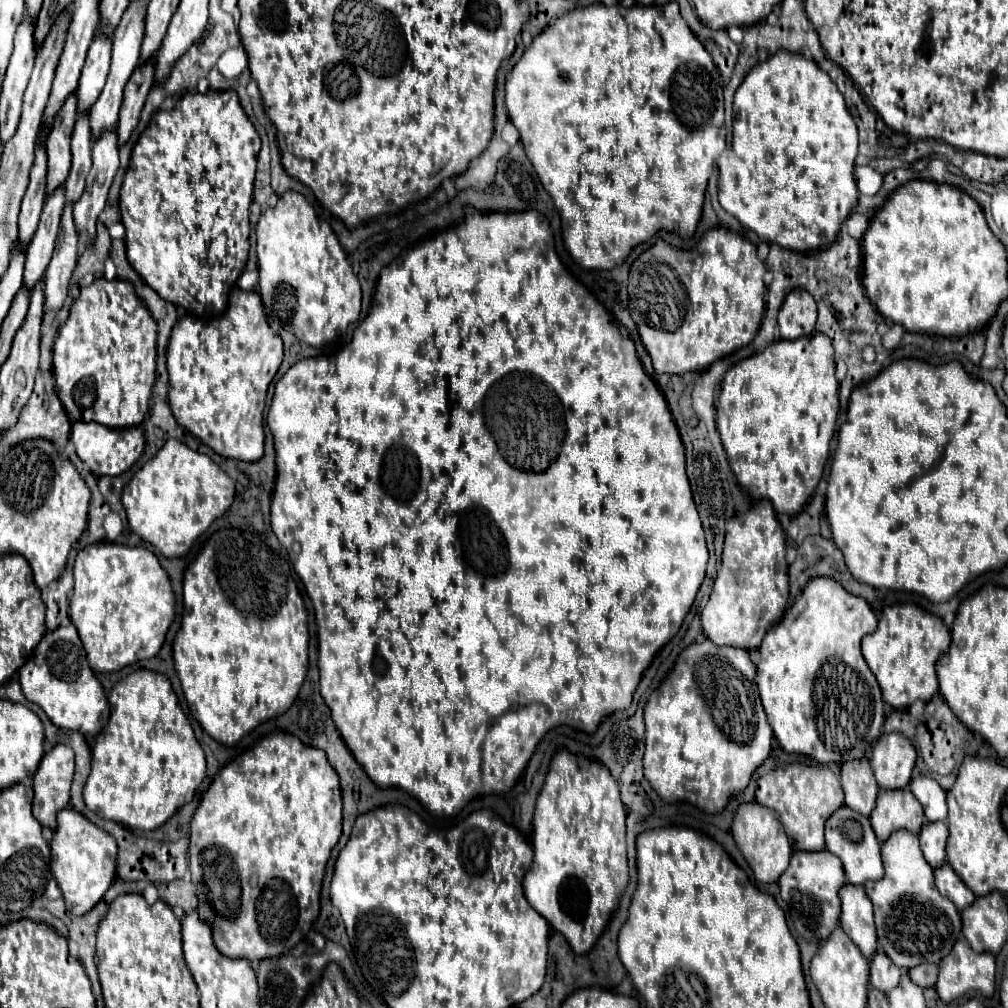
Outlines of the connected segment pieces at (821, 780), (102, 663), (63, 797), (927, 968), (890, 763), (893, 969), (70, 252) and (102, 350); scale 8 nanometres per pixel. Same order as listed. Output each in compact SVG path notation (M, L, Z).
M785 764L773 768L757 780L755 800L781 816L781 824L793 850L821 850L825 848L823 824L843 804L843 790L839 776L835 776L825 766Z
M113 542L79 550L69 618L79 632L93 672L115 672L131 662L153 658L163 646L173 616L175 596L169 576L151 550Z
M57 744L43 756L33 776L33 814L41 822L41 826L49 826L53 830L57 826L57 812L69 804L73 766L73 750L65 744Z
M919 964L919 966L909 970L909 976L921 988L935 986L935 982L937 982L937 966L935 964Z
M897 732L883 734L869 758L879 788L907 788L915 766L915 748Z
M877 950L871 958L871 978L869 984L881 992L889 992L901 980L901 970L887 958L881 950Z
M69 202L63 210L55 252L45 272L45 280L47 280L45 312L49 310L57 312L63 306L71 274L77 268L77 246L79 246L79 236L73 222L73 204Z
M97 278L89 286L83 286L53 346L55 390L71 422L101 422L109 428L139 426L149 410L151 386L155 382L155 342L157 324L149 308L137 298L131 282Z

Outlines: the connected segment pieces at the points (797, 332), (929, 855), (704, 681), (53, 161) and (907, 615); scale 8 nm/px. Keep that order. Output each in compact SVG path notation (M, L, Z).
M801 288L789 292L779 310L781 338L793 340L811 334L815 330L815 320L817 320L817 306L813 296Z
M925 822L925 826L919 832L921 852L933 868L937 868L945 862L947 836L949 836L949 830L947 830L945 822Z
M703 640L703 642L695 642L691 646L687 646L673 670L667 674L667 678L659 684L659 688L651 694L649 702L645 704L645 726L647 726L647 732L645 732L645 756L643 756L643 772L645 772L645 778L647 782L653 786L653 790L665 800L665 802L691 802L699 808L703 808L705 812L711 812L711 814L717 814L725 808L729 796L737 790L745 790L749 780L751 780L751 774L757 770L757 766L769 756L771 752L771 740L773 740L773 730L767 722L767 716L765 716L765 710L763 710L763 704L761 704L761 698L759 698L759 690L757 690L757 684L755 684L755 664L749 660L749 652L745 648L735 648L735 646L715 646L711 640Z
M69 94L57 118L53 120L51 134L47 136L47 194L65 182L71 168L71 136L77 120L77 94Z
M917 604L887 606L873 634L863 638L863 656L875 674L883 698L893 708L907 708L915 700L931 700L939 690L935 662L949 648L951 632L941 618L925 612Z

